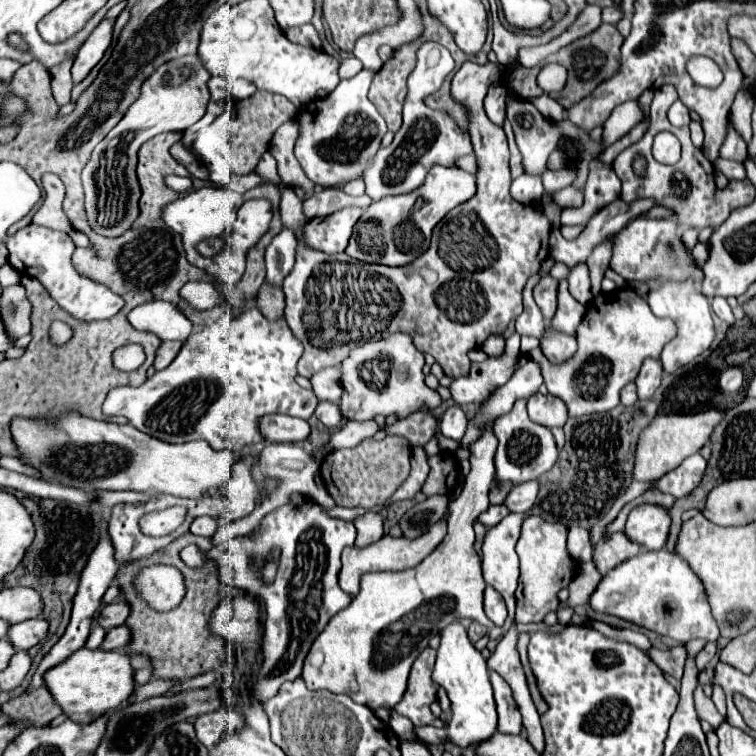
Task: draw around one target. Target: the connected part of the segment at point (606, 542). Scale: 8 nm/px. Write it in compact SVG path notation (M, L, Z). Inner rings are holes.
M613 532L593 548L593 564L601 574L605 574L609 568L625 562L629 556L637 556L637 552L641 552L639 544L625 540L623 532Z

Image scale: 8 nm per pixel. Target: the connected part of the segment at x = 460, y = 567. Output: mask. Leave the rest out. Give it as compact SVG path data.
M493 424L485 426L485 430L481 432L481 436L469 446L471 450L471 472L465 478L465 488L463 492L451 500L449 506L449 532L443 538L443 542L417 566L405 572L381 572L381 574L369 574L369 576L361 576L359 582L359 594L353 598L353 602L337 612L327 626L323 628L323 632L317 636L317 640L313 640L311 650L303 662L303 672L301 678L305 680L307 688L311 690L329 690L335 694L347 694L353 702L357 704L365 704L371 710L377 708L385 708L390 712L391 719L389 726L393 732L399 736L399 740L417 740L413 738L412 722L393 710L393 706L401 700L401 696L405 694L407 688L407 676L409 676L409 668L415 662L415 658L425 650L425 646L429 644L429 640L433 636L437 636L439 628L445 628L445 624L451 624L453 620L461 620L461 618L471 618L477 620L481 624L485 624L487 628L493 628L493 624L487 620L485 612L483 612L483 590L485 590L485 580L481 576L481 562L479 556L473 548L475 542L475 532L473 532L473 522L477 520L477 516L489 508L489 488L493 484L493 452L497 448L497 438L493 434Z

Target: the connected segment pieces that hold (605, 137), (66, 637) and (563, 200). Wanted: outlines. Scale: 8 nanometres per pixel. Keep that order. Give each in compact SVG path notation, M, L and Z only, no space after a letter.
M623 102L623 104L619 104L611 112L607 122L603 124L602 141L605 148L615 143L615 140L623 138L635 124L639 124L641 116L643 114L639 112L637 102Z
M101 530L101 536L99 536L99 542L97 546L93 548L93 552L89 554L87 558L87 564L81 572L81 580L79 580L79 588L77 588L77 594L73 598L73 610L71 610L71 620L69 620L69 626L65 630L65 634L55 642L55 646L45 654L45 658L41 660L35 676L33 676L33 682L29 688L39 688L43 686L43 672L47 672L49 668L53 668L53 664L65 660L65 656L71 656L77 648L83 648L85 646L85 640L89 636L89 630L91 630L91 624L93 624L93 618L95 614L99 612L101 608L101 596L105 594L105 590L109 588L109 584L113 582L113 572L117 570L117 560L113 558L113 544L111 544L111 538L107 536L105 530Z
M567 186L559 192L553 194L555 202L561 206L561 208L567 208L567 206L581 206L583 204L583 190L575 188L575 186Z

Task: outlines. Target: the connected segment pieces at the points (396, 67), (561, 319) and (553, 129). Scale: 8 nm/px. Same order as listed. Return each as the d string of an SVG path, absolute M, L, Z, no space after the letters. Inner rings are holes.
M423 34L415 42L407 42L395 48L391 58L373 78L369 100L385 118L391 132L397 132L401 126L401 106L407 94L407 76L415 68L415 52L421 42L425 42Z
M561 280L559 282L559 306L557 306L557 314L553 318L553 326L561 328L561 332L569 332L573 336L583 314L585 314L585 306L569 294L565 280Z
M509 100L507 102L507 120L511 122L513 126L513 132L515 132L515 140L517 140L517 146L523 154L523 164L525 164L525 172L527 174L543 174L547 170L547 158L549 154L555 150L557 146L557 140L561 134L565 136L573 136L573 138L581 138L583 142L583 148L589 148L589 154L593 156L599 156L603 152L601 148L601 142L591 142L589 140L589 134L587 132L581 132L579 128L573 128L567 120L561 120L561 122L551 122L547 120L535 106L531 106L529 102L521 102L521 100Z

